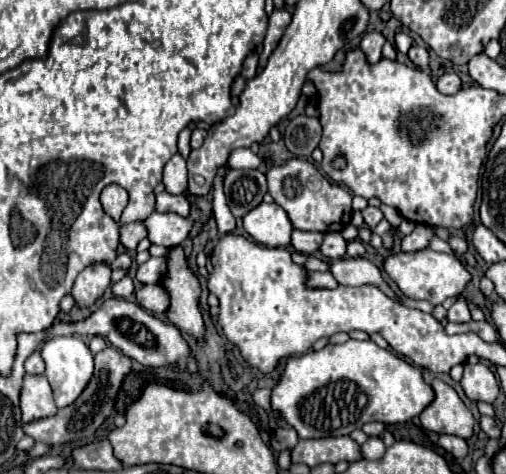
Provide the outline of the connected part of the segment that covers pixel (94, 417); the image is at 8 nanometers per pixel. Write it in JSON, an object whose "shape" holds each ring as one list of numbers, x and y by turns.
{"shape":[[107,346,105,350,97,352,95,354,95,374,93,374,91,386,87,386,87,390,83,390,83,394,71,406,59,410,55,416,25,424,23,426,25,434,35,438,37,442,45,442,51,446,59,446,65,442,93,436,95,430,103,424,103,420,113,412,113,400,117,396,117,390,119,390,125,374,129,374,129,366,131,366,131,358,127,358,113,346]]}

